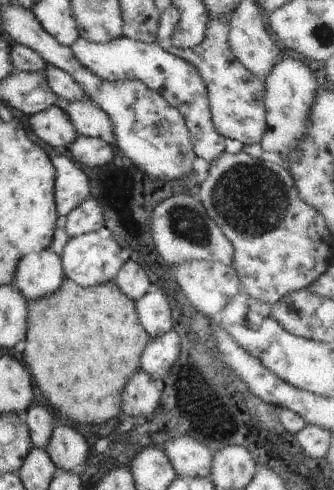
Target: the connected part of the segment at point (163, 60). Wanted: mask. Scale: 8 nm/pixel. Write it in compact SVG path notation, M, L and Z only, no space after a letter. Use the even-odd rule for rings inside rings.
M124 36L107 43L91 43L79 37L69 47L80 64L103 81L136 79L160 93L184 117L196 156L210 162L225 151L226 138L214 126L207 86L192 64L162 50L157 42L141 43Z

